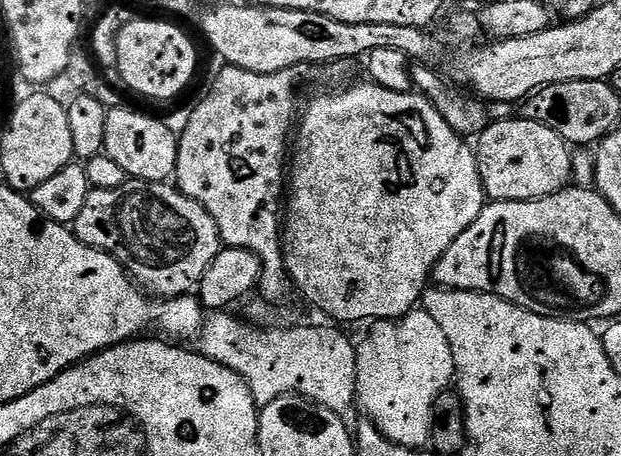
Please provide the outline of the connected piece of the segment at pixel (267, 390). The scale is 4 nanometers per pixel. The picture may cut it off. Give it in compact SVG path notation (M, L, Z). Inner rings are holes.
M216 311L205 320L195 338L195 348L206 359L214 359L214 363L222 363L222 367L230 367L250 387L257 406L263 407L274 403L279 397L293 395L304 397L315 405L326 407L341 415L353 408L356 401L356 345L344 333L339 333L331 324L328 325L296 325L293 329L272 329L273 327L257 327L242 319L239 321L228 311Z

